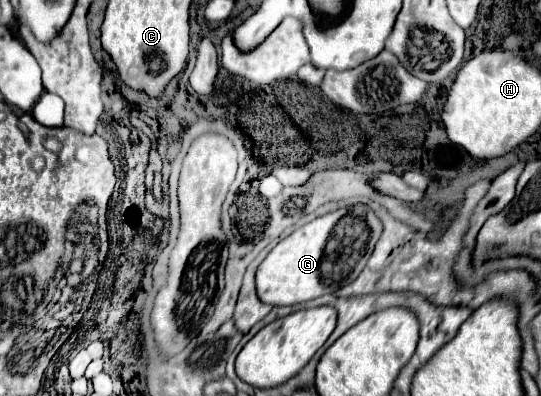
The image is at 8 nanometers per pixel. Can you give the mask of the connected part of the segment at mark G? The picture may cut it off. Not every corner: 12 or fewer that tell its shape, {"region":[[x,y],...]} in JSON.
{"region":[[354,205],[302,225],[256,271],[296,305],[358,277],[372,231]]}

